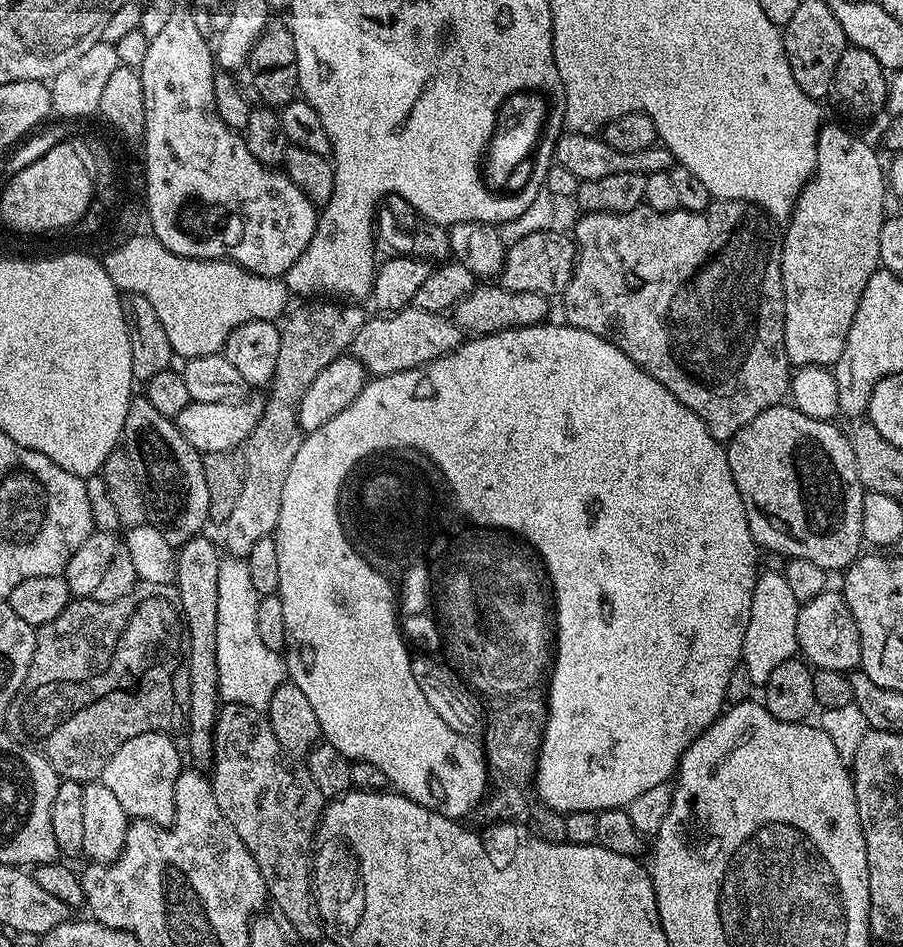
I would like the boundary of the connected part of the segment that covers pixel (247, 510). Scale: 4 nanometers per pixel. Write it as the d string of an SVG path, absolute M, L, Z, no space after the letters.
M304 302L301 308L293 307L283 317L280 329L280 345L278 346L278 366L274 370L274 378L266 392L264 413L242 445L246 458L246 482L242 482L242 494L230 514L228 523L223 525L224 540L228 543L229 553L237 557L247 557L248 551L262 538L272 536L276 531L278 514L282 510L282 486L286 486L286 474L290 474L290 465L294 463L294 454L298 454L298 446L302 439L298 422L298 406L302 402L302 394L310 390L310 382L330 366L338 357L351 349L358 330L362 330L366 313L356 302Z

